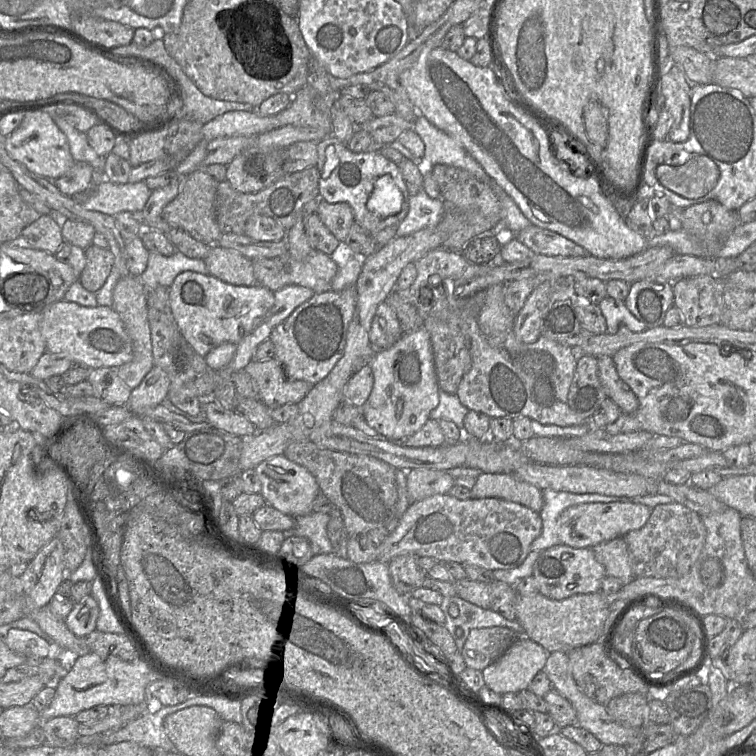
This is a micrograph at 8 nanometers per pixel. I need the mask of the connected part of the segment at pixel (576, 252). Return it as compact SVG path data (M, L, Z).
M534 224L515 233L515 238L534 254L547 256L584 257L588 252L566 237Z

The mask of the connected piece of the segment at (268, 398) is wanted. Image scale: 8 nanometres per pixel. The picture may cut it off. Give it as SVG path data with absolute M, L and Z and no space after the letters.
M276 358L268 361L252 359L244 370L255 384L258 398L269 408L298 404L313 386L304 380L286 381L282 363Z

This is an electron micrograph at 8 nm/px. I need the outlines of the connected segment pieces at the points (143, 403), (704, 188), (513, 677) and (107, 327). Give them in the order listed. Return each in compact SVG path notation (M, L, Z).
M154 365L142 382L131 391L126 407L132 414L143 416L147 410L161 404L167 398L169 386L168 374Z
M697 155L680 167L659 165L656 177L670 191L692 200L705 196L714 188L719 169L709 157Z
M526 636L519 637L498 660L482 671L485 685L500 695L524 691L543 670L548 654Z
M61 300L46 306L42 311L40 330L46 351L71 360L88 369L119 367L133 357L132 340L118 313L107 306L85 307Z

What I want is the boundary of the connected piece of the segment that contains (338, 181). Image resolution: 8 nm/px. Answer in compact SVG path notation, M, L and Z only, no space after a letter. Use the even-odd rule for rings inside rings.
M329 134L317 144L319 172L319 193L328 203L345 202L352 208L355 222L368 233L376 232L393 225L398 225L409 211L409 193L403 175L396 163L387 159L379 151L355 153L347 145ZM333 146L338 159L336 167L327 179L321 178L326 161L326 149Z

